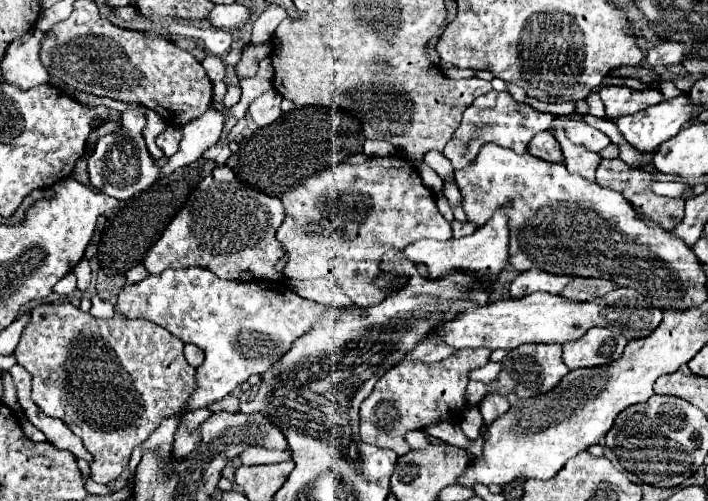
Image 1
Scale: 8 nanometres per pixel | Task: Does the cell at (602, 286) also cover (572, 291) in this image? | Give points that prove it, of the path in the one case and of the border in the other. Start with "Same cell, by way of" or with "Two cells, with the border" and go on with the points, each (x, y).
Same cell, by way of (598, 282)

